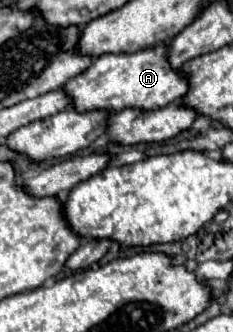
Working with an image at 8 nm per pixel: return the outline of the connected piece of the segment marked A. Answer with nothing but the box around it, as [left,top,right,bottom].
[62,44,188,112]

